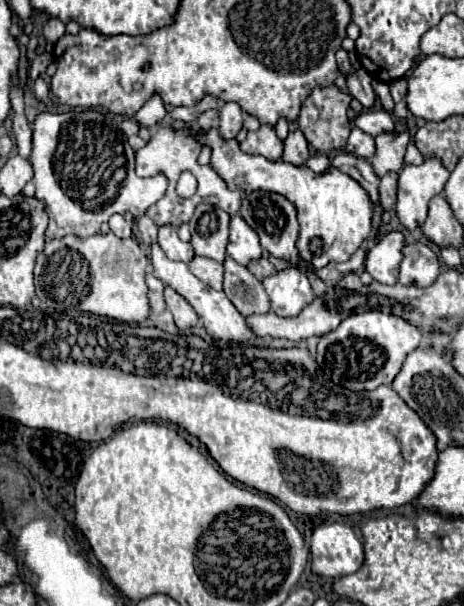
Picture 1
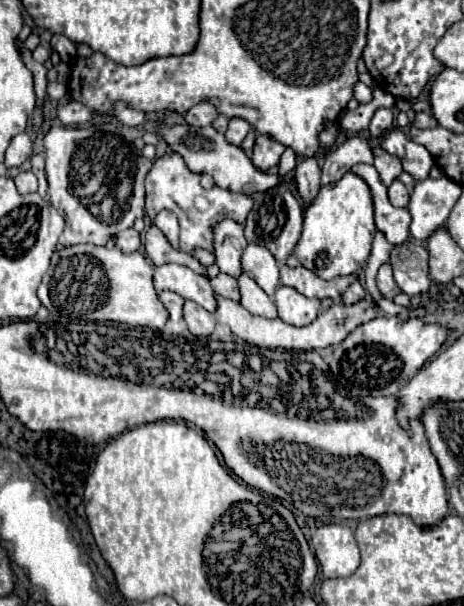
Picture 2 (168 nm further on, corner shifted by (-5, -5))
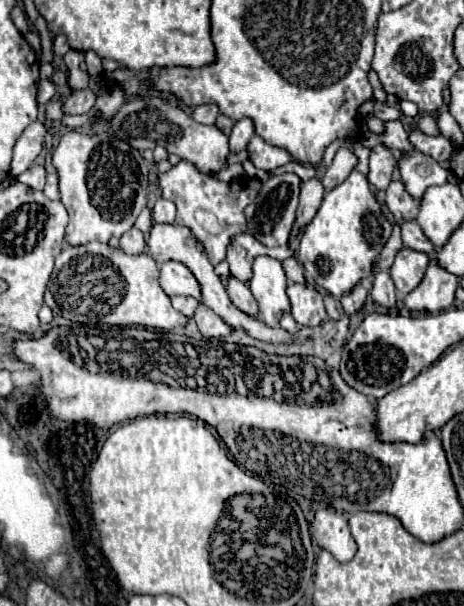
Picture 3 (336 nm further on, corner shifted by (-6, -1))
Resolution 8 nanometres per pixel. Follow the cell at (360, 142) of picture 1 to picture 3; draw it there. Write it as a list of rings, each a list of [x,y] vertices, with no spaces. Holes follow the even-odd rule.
[[[340,147],[338,153],[336,153],[336,157],[334,157],[334,161],[332,161],[332,165],[326,169],[326,175],[322,177],[324,189],[330,191],[336,185],[340,185],[352,173],[352,169],[356,167],[356,163],[358,163],[358,157],[350,149]]]

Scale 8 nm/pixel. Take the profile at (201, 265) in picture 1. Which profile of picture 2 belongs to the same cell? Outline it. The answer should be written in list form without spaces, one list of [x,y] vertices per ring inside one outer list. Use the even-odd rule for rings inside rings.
[[[219,273],[215,279],[211,279],[211,285],[213,285],[213,291],[221,297],[229,297],[233,301],[239,301],[241,295],[239,295],[239,287],[237,287],[237,279],[225,275],[225,273]]]

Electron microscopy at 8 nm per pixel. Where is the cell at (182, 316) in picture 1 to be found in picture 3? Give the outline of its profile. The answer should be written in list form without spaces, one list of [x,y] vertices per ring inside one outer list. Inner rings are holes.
[[[200,303],[200,307],[196,309],[194,321],[196,321],[200,333],[202,333],[204,337],[208,337],[208,339],[210,339],[210,337],[220,339],[220,337],[224,337],[224,335],[230,333],[230,327],[228,327],[210,307],[204,307],[204,303]]]

